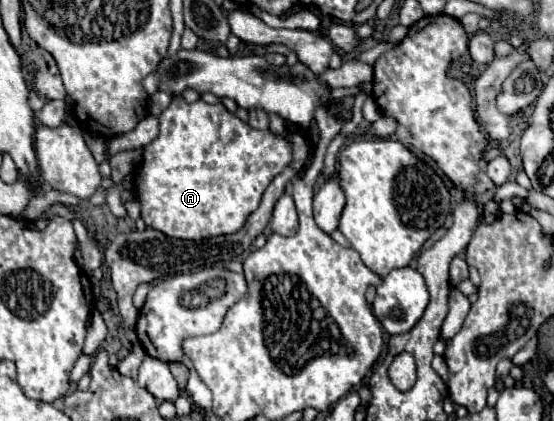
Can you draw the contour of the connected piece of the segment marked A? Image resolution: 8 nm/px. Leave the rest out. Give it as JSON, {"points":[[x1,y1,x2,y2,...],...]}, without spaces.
{"points":[[173,97,171,105,159,115,159,135,157,135,157,139,145,147,145,151,143,151,143,163,135,171,135,195,137,195,139,203,141,203,141,217,147,223,147,227,157,229,157,231,161,231,161,233,165,233,169,237,175,237,175,239,193,239,193,241,197,241,197,239,207,239,207,237,217,237,217,235,229,235,233,231,239,231,243,227,245,219,249,217,249,213,253,213,259,207,261,195,263,195,265,187,273,181,275,175,279,175,291,163,291,151,293,151,293,145,291,145,289,137,275,135,269,129,267,131,251,129,237,115,229,113,221,103,207,105,201,99,195,101,195,103,185,103,183,97]]}

